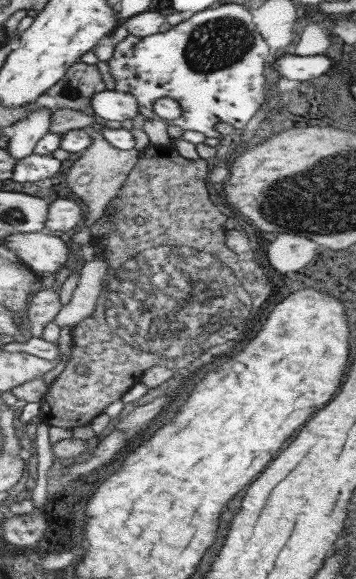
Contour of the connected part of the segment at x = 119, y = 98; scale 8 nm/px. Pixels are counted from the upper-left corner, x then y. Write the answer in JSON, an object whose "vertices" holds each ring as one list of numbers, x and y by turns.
{"vertices":[[106,90,96,94,92,100,95,114,104,120,124,122,140,113,138,99,134,95,116,90]]}

